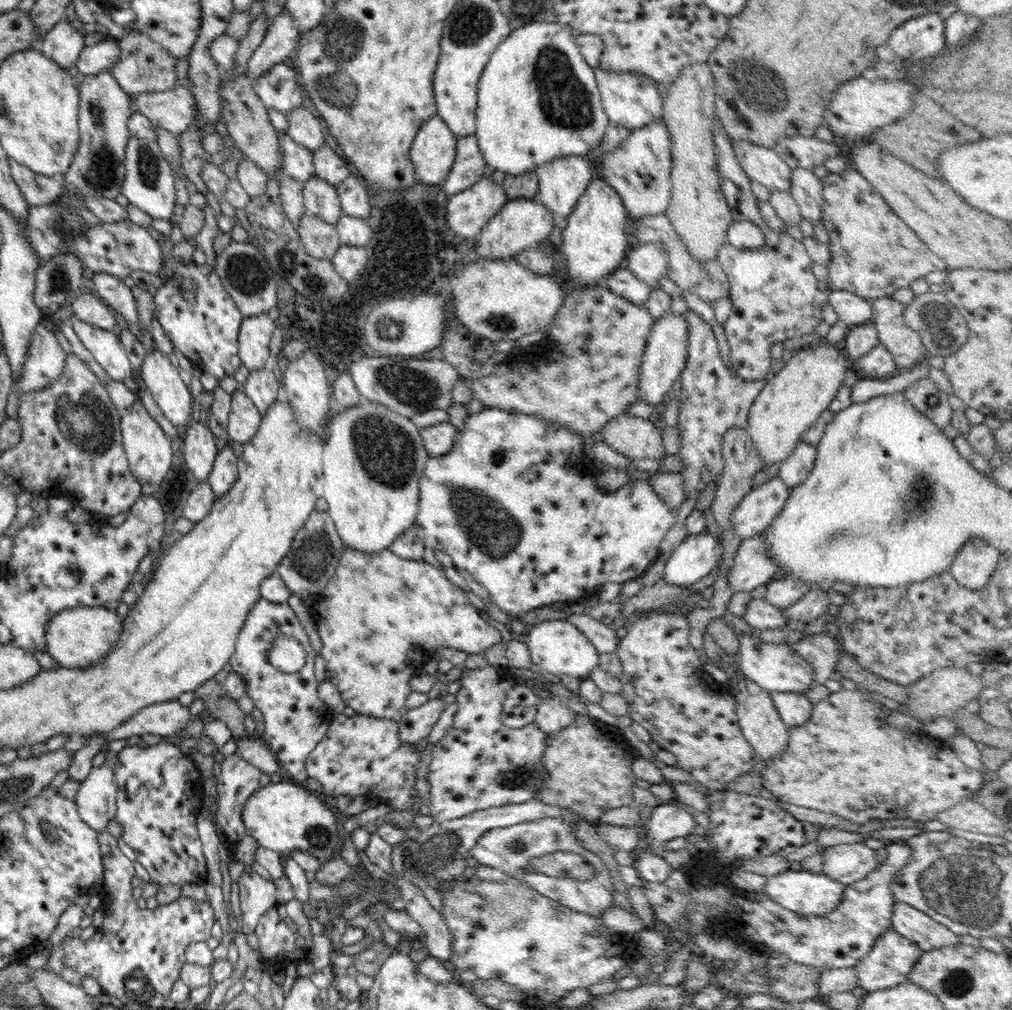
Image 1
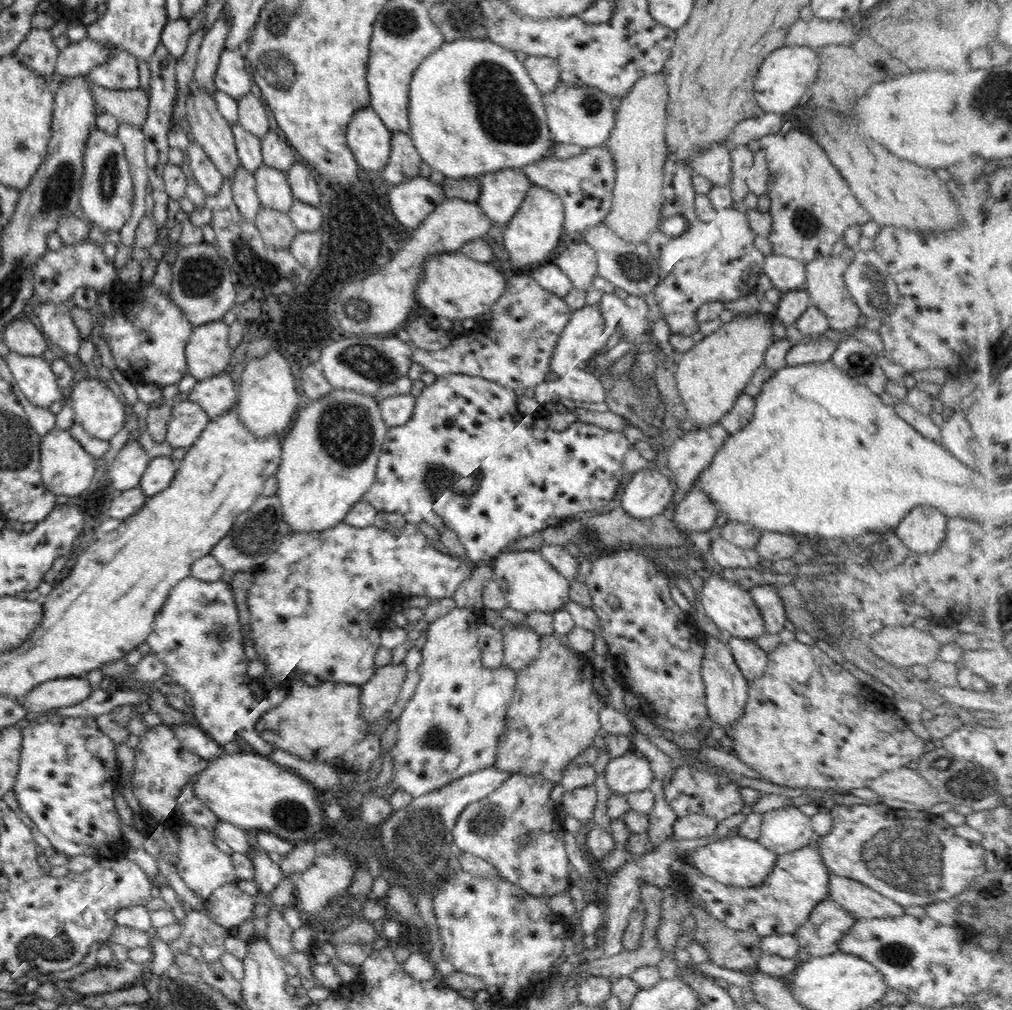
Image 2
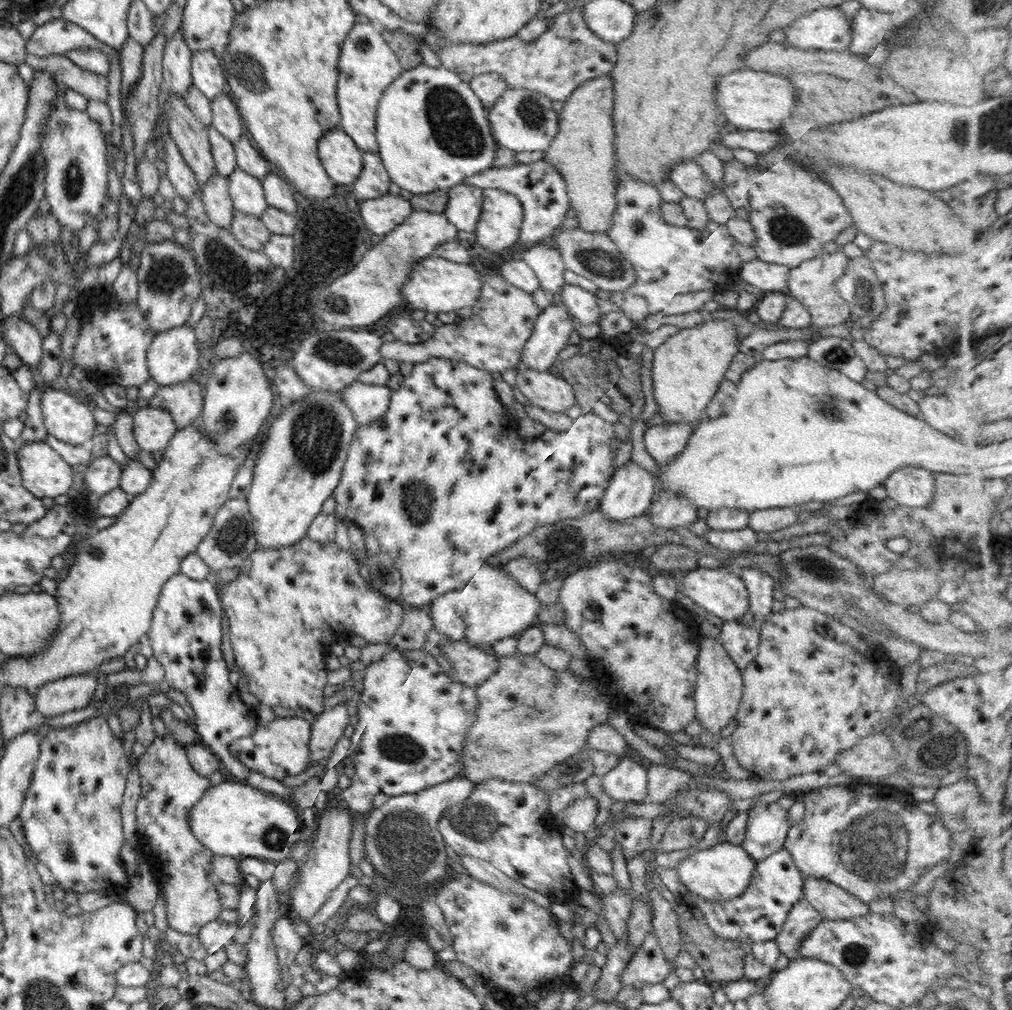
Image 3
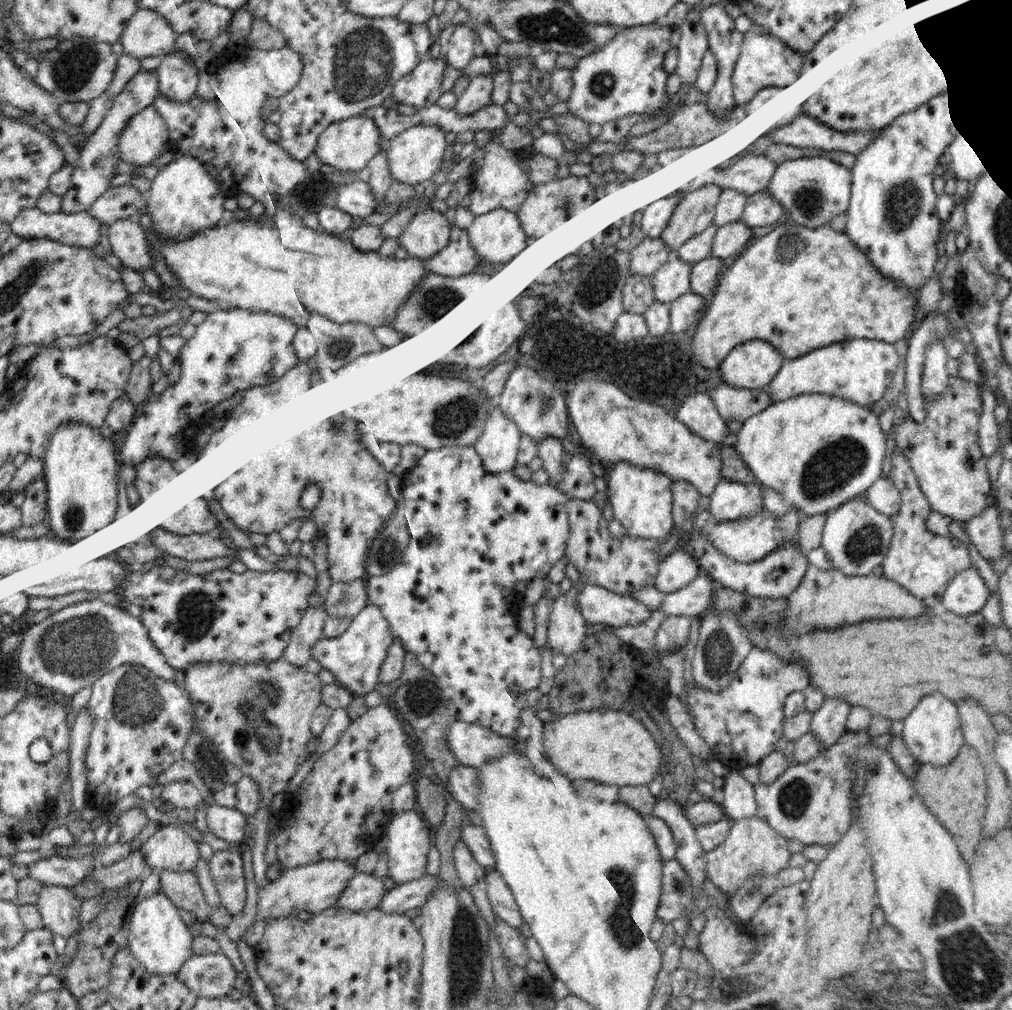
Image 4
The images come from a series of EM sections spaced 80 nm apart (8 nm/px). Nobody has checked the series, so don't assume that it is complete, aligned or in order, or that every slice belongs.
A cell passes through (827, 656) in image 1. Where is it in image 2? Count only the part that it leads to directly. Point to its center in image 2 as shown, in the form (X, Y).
(768, 600)

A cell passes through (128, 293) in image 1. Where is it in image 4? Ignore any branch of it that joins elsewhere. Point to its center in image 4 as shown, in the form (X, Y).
(477, 96)

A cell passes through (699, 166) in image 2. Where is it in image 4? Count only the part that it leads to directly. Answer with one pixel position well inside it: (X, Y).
(828, 723)

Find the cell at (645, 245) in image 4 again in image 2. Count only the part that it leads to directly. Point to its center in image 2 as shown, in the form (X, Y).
(244, 187)

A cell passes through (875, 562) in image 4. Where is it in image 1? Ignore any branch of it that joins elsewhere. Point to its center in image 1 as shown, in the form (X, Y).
(632, 100)

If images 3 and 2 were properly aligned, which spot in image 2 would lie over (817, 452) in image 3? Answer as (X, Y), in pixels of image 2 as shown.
(833, 481)

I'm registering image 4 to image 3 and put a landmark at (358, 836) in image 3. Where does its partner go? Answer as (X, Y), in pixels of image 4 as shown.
(84, 599)

